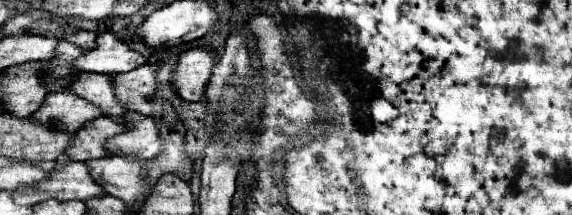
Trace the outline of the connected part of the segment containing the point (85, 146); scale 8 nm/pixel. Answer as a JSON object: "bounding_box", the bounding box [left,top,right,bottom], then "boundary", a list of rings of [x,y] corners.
{"bounding_box":[66,117,126,161],"boundary":[[[98,117],[98,121],[86,125],[74,135],[74,141],[70,143],[70,149],[66,155],[74,161],[88,161],[88,159],[102,159],[102,157],[112,157],[112,153],[104,147],[104,143],[114,137],[124,133],[126,127],[122,123],[116,123],[110,117]]]}

